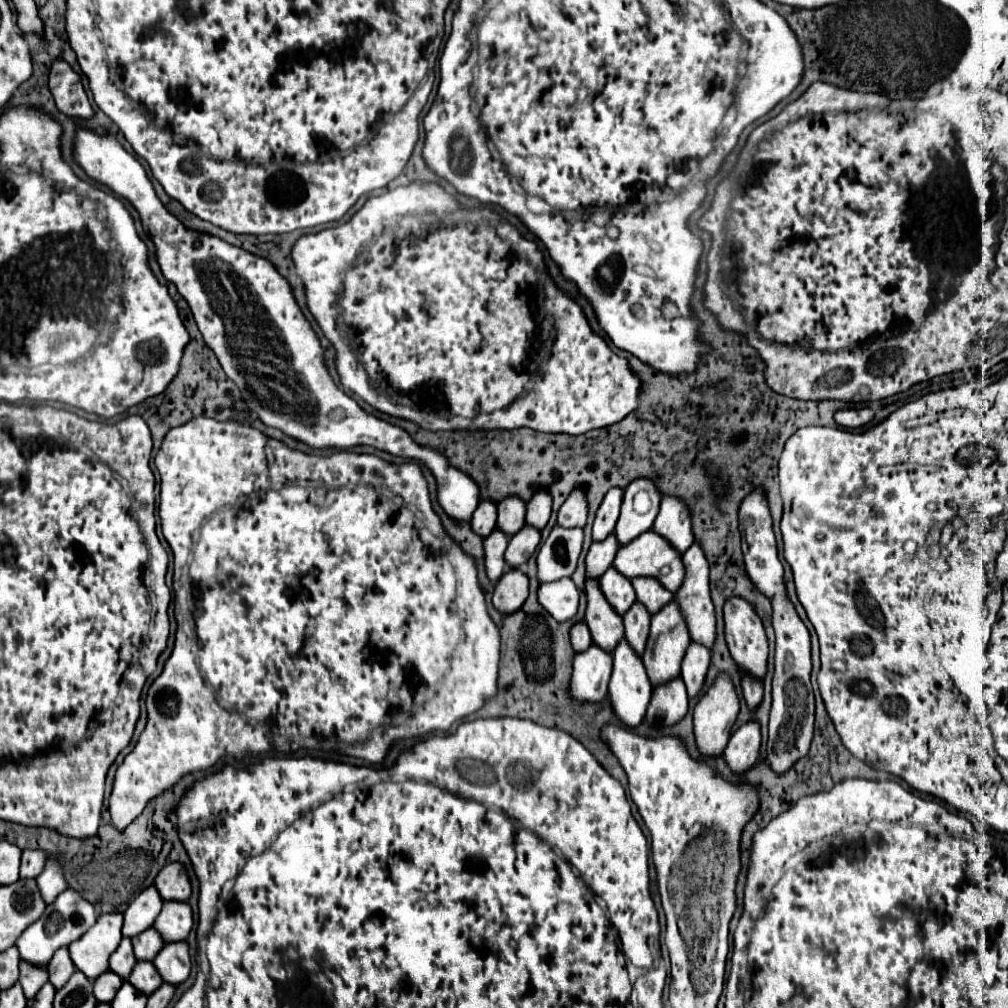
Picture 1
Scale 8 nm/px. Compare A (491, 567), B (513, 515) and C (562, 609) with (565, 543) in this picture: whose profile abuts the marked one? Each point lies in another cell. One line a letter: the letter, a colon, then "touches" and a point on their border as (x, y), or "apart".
A: apart
B: apart
C: touches (554, 581)

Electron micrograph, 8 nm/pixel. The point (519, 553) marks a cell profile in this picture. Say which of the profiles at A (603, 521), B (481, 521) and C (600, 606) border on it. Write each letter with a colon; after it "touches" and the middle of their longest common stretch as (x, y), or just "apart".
A: apart
B: apart
C: apart

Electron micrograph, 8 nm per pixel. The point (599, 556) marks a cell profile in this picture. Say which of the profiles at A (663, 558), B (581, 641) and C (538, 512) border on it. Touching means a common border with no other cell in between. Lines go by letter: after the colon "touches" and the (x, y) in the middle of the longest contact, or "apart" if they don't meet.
A: touches (614, 557)
B: apart
C: apart

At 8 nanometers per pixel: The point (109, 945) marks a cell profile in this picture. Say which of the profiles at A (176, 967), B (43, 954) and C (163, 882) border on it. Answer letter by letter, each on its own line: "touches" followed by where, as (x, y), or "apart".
A: apart
B: touches (85, 932)
C: apart

